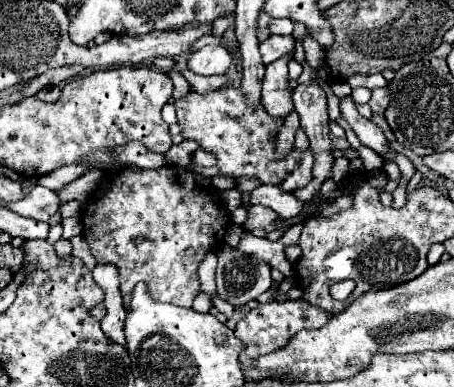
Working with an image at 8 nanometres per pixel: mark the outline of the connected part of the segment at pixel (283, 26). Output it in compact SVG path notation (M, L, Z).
M287 18L271 19L269 23L271 34L274 35L291 35L294 30L293 22Z

